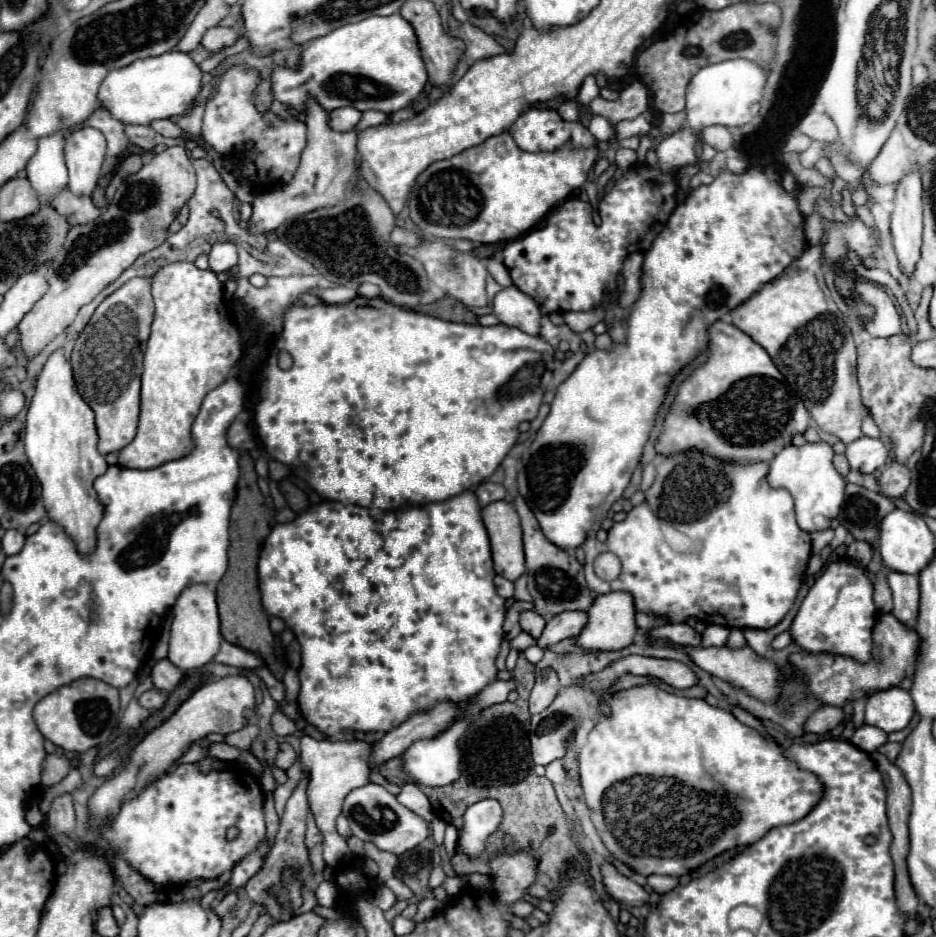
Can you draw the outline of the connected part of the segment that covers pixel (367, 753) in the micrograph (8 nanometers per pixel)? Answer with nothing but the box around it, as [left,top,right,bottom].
[300,736,372,866]

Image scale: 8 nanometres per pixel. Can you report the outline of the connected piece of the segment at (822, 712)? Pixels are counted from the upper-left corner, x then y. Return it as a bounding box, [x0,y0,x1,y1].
[806,704,844,734]

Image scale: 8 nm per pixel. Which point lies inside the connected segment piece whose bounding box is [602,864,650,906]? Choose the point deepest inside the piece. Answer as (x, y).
(622, 889)

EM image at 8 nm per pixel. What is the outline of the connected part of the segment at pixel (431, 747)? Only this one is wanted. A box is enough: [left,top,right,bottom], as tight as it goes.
[404,720,468,786]

